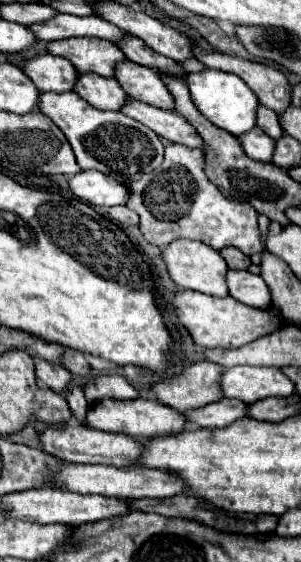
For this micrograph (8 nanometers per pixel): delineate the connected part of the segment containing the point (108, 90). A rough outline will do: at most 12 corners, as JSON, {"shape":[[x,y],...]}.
{"shape":[[78,74],[74,92],[98,110],[128,100],[114,78]]}

